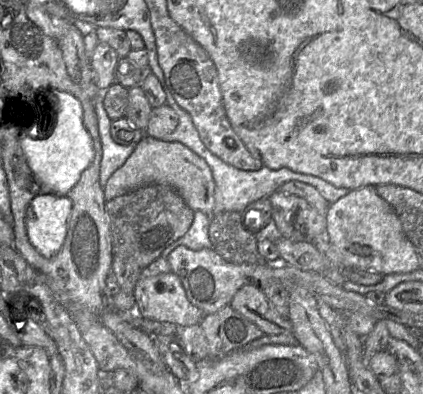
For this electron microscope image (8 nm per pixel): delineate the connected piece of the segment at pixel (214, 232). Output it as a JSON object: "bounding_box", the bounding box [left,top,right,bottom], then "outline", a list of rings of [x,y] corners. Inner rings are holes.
{"bounding_box":[209,211,264,264],"outline":[[[225,211],[211,216],[209,239],[224,260],[234,264],[264,262],[257,250],[257,239],[243,224],[241,212]]]}

